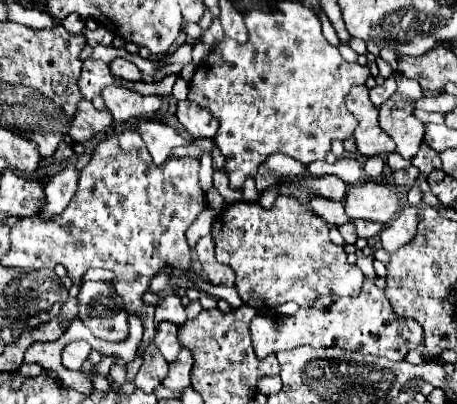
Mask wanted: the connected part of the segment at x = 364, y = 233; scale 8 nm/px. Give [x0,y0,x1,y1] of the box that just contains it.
[355,220,383,238]

